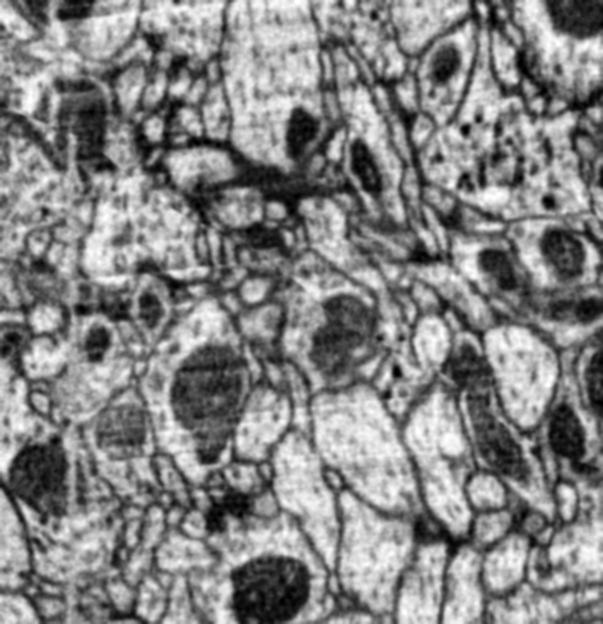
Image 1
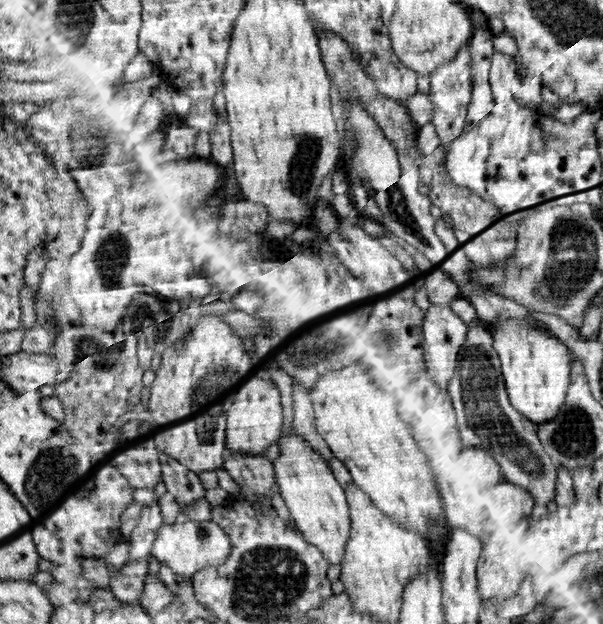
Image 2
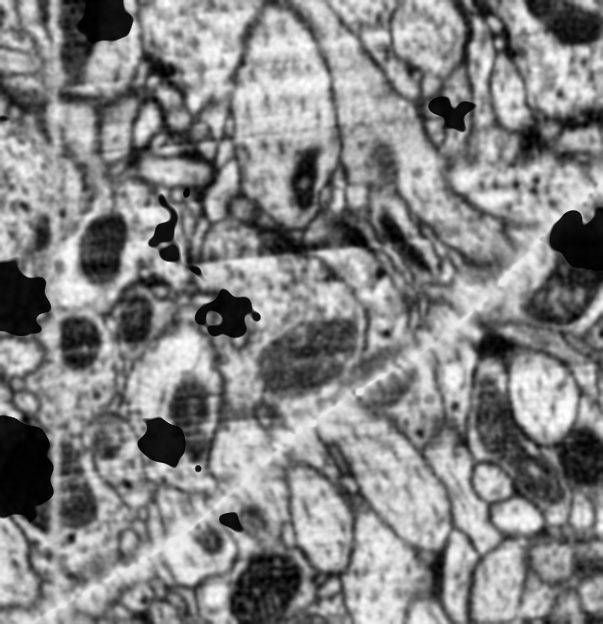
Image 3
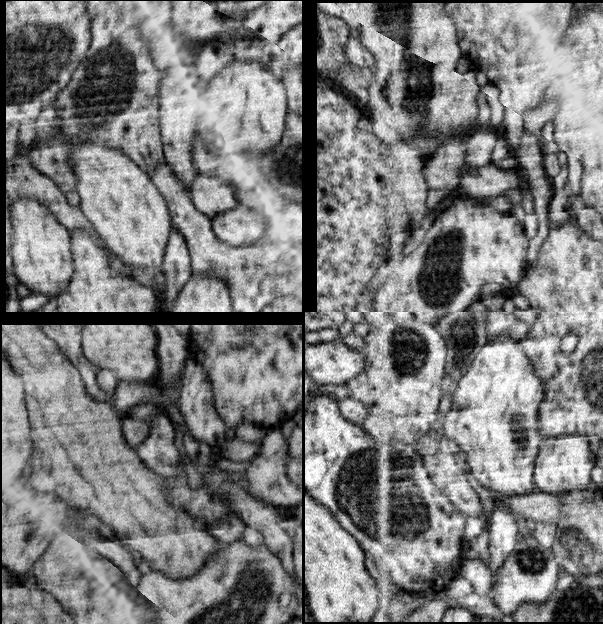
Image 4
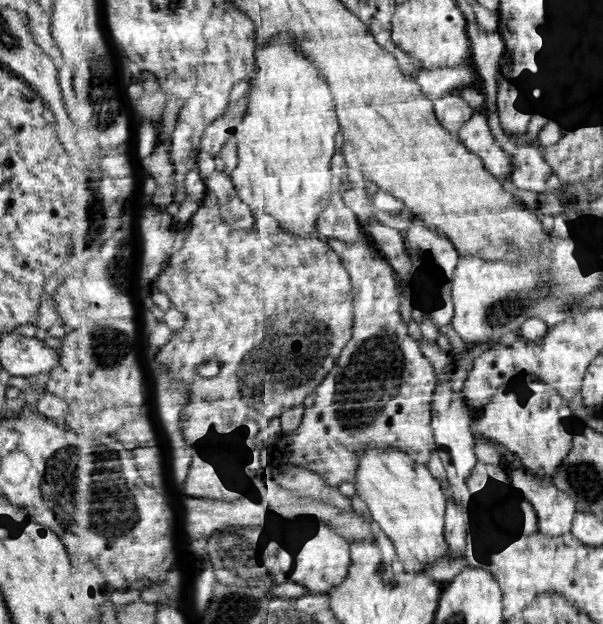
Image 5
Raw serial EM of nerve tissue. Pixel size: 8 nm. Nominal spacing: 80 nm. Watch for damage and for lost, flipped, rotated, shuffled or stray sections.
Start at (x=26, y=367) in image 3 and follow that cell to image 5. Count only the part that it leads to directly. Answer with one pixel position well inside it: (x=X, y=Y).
(x=27, y=357)

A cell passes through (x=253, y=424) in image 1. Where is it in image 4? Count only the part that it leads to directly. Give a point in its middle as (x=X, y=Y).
(x=565, y=464)

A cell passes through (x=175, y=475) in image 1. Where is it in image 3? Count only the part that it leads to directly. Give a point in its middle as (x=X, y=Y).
(x=175, y=506)

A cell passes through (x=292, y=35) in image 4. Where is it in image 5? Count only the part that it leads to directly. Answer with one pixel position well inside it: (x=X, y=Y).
(x=598, y=383)

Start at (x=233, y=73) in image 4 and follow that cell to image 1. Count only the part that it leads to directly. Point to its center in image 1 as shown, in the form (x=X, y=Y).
(x=525, y=366)

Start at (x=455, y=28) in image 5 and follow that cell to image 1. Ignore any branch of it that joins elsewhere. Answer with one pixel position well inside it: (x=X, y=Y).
(x=428, y=1)

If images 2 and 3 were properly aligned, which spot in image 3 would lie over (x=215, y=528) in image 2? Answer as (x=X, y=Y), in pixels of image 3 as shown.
(x=214, y=532)

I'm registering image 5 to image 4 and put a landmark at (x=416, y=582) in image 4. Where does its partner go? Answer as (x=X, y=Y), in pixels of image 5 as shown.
(x=118, y=576)

